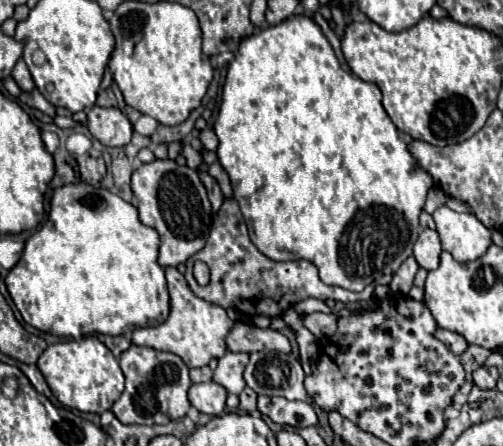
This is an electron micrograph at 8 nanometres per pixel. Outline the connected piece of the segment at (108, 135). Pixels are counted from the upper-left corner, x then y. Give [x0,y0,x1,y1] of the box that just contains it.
[86,106,132,146]

